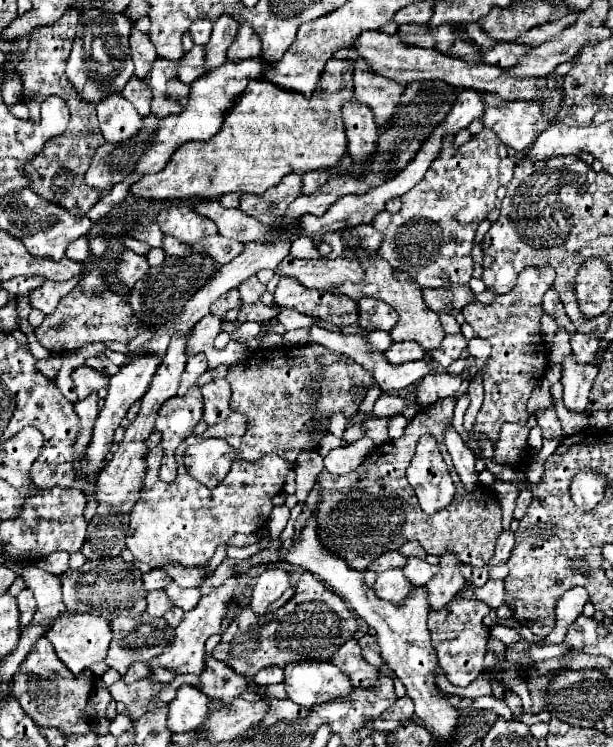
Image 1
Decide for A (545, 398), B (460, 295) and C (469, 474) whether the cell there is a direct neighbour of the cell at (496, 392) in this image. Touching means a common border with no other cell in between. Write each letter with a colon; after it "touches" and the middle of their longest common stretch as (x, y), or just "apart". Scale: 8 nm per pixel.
A: touches (530, 396)
B: touches (465, 305)
C: touches (472, 451)

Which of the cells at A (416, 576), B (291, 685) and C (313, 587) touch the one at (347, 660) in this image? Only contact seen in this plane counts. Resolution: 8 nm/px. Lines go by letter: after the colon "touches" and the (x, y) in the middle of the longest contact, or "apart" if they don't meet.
A: apart
B: touches (342, 672)
C: touches (339, 647)

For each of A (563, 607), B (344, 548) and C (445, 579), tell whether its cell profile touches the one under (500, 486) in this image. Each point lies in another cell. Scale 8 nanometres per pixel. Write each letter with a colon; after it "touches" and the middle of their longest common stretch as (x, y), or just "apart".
A: apart
B: touches (501, 507)
C: apart

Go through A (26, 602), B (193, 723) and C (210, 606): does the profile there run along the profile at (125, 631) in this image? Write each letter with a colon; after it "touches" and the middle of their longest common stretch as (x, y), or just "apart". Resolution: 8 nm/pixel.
A: apart
B: apart
C: touches (164, 646)

